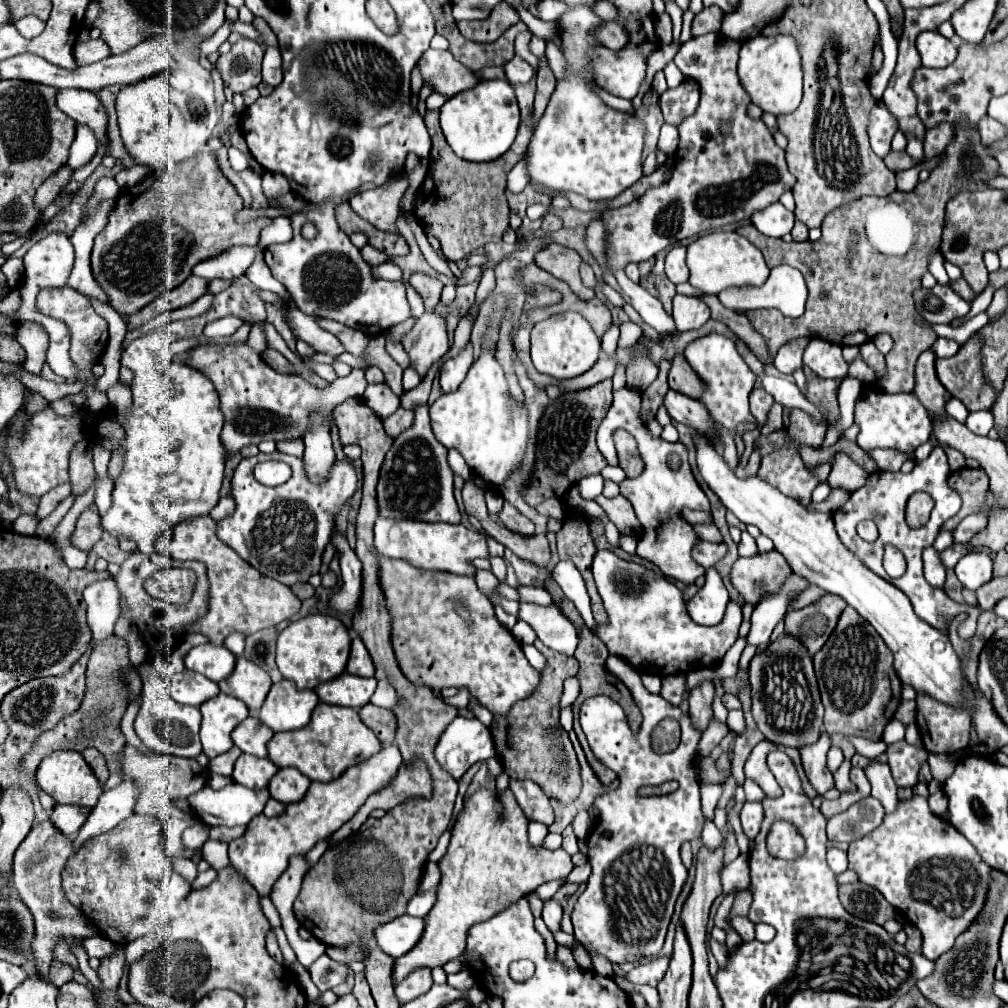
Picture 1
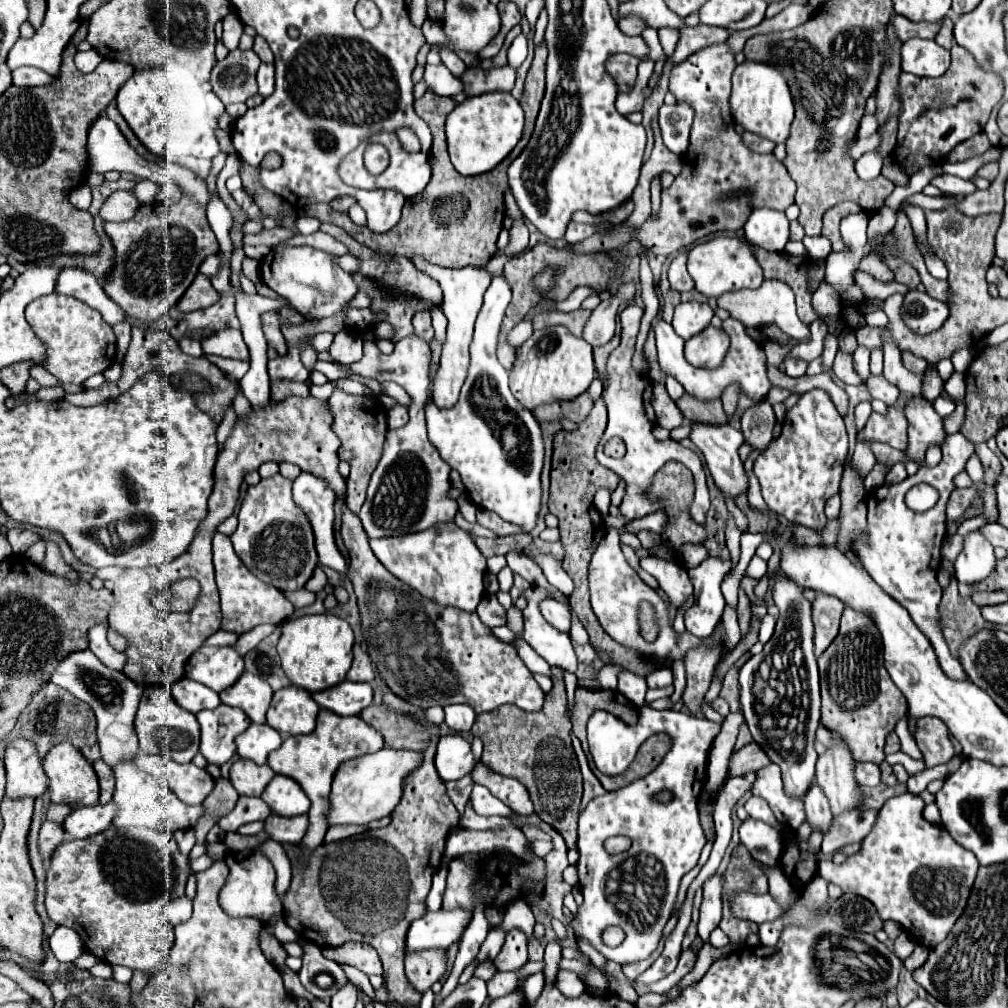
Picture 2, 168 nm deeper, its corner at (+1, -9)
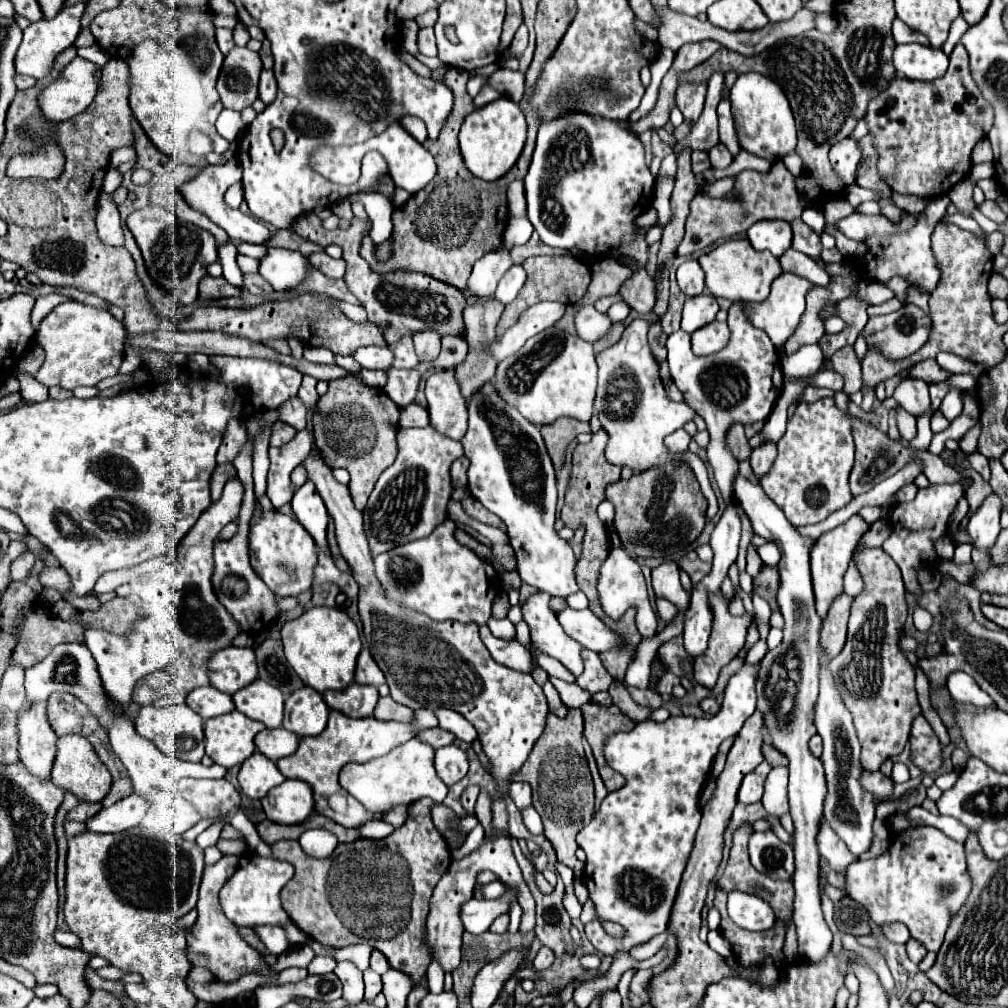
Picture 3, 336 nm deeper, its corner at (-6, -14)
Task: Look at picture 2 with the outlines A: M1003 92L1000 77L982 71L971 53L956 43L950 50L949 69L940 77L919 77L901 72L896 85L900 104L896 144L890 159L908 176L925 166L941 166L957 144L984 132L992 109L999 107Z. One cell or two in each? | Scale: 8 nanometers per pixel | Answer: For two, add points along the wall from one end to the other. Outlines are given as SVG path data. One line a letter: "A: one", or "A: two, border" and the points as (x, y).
A: one

